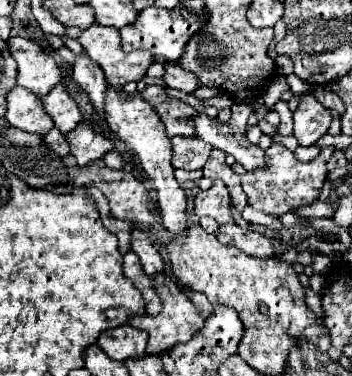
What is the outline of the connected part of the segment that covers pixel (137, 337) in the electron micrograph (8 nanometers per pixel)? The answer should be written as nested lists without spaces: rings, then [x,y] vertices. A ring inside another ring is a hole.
[[[125,324],[119,326],[117,330],[107,330],[101,334],[101,342],[97,342],[105,354],[113,360],[129,360],[129,358],[143,358],[145,356],[145,346],[147,346],[147,334]]]

